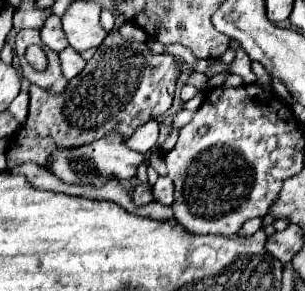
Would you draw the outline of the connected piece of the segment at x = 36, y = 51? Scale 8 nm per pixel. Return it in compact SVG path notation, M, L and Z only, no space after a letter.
M33 45L33 47L29 47L27 49L27 59L29 59L29 63L33 63L33 67L37 69L37 67L45 67L47 63L45 63L45 53L43 53L43 49L41 47L37 47L37 45Z

